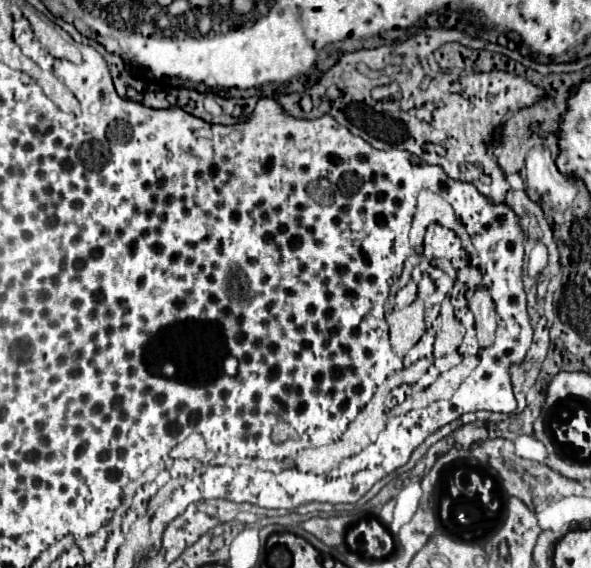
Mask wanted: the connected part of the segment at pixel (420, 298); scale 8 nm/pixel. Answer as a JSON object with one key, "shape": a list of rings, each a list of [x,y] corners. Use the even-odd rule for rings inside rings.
{"shape":[[[427,272],[422,273],[422,278],[417,284],[416,299],[413,302],[424,302],[426,298],[435,292],[436,286]]]}

